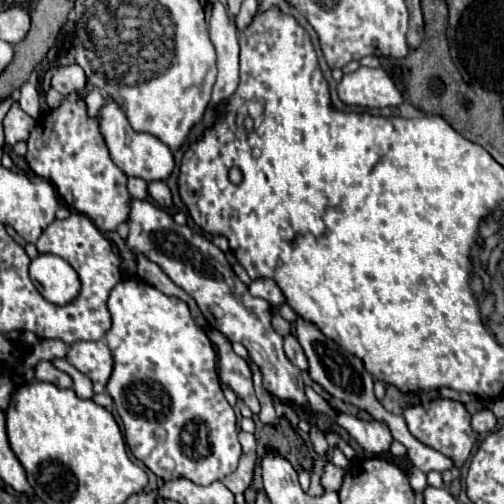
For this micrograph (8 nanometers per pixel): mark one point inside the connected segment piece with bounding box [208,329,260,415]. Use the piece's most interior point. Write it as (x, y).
(233, 370)

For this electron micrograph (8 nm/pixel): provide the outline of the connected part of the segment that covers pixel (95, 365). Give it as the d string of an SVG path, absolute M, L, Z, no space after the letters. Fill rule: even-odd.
M76 341L68 345L66 361L80 373L92 379L94 393L102 393L112 373L112 353L108 345L100 341Z

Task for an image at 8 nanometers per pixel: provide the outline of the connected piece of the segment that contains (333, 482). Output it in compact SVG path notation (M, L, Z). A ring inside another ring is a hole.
M328 461L324 465L324 473L320 477L320 485L324 491L338 491L342 485L342 477L344 477L344 469L336 467L332 461Z

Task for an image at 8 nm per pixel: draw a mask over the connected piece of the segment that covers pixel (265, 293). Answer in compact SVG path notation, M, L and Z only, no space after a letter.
M266 277L254 279L254 281L248 285L248 289L250 289L250 293L252 293L254 297L266 299L266 301L272 305L272 309L278 309L282 303L286 303L284 293L280 291L280 287L278 287L272 279L266 279Z

